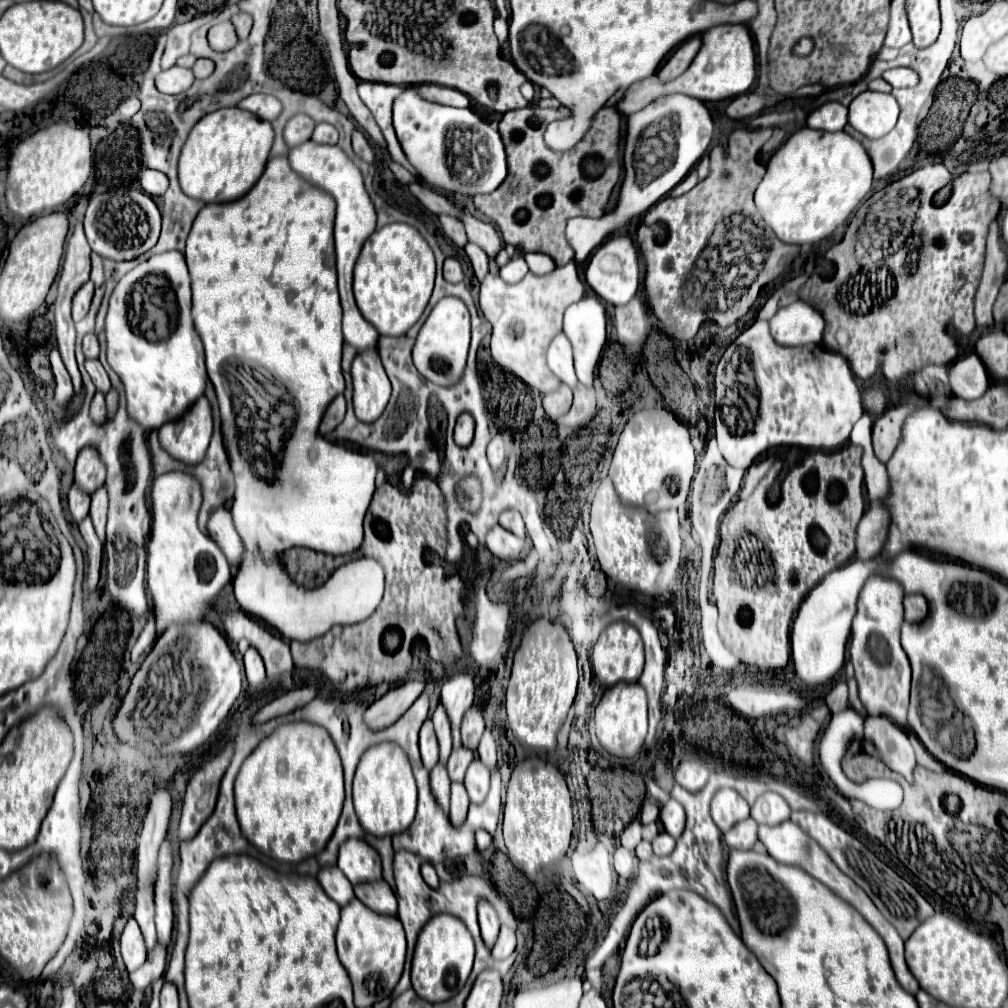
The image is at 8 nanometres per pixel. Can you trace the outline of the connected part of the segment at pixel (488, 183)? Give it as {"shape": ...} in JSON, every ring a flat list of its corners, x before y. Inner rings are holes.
{"shape":[[406,86,394,100,394,130,404,154,420,170,420,178,436,190,474,196,496,190,506,178,506,152,500,134,470,108,428,102,414,86]]}

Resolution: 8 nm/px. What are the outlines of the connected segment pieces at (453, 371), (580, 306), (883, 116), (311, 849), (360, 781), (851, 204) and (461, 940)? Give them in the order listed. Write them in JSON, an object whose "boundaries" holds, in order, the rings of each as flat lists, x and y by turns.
{"boundaries":[[[446,296,432,308,430,316,426,318,426,322,418,332,412,350,414,366,426,380,438,386,452,386,464,374,468,346,470,346,470,312,460,298]],[[594,296,574,302,564,314,564,334,574,348,574,366,580,382,594,382,594,370,606,344,606,308]],[[862,92,850,104,848,124,866,138,886,136,898,120,898,102,892,94]],[[310,722,278,726,244,760,234,796,242,834,260,852,282,862,316,856,332,836,344,802,342,764,330,734]],[[382,742,362,754,354,774,354,808,360,826,374,836,404,832,416,814,416,782,408,756,398,744]],[[800,128,794,132,770,158,766,176,756,188,754,202,764,222,786,244,814,244,828,238,840,224,848,220,852,210,872,190,872,162,858,140,842,132,818,132,812,128]],[[452,914,432,916,422,928,416,942,411,967,412,988,426,1002,444,1002,462,990,472,970,472,962,474,940,468,934,464,922,460,922,460,918]]]}

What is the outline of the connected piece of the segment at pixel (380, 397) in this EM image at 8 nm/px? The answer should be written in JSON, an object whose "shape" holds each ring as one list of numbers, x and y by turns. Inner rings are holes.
{"shape":[[376,350,356,354,352,362,354,410,362,422,374,422,390,398,390,382]]}

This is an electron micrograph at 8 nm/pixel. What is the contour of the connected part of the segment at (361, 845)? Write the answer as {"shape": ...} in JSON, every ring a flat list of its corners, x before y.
{"shape":[[348,838,340,846,338,868,352,884,382,880,382,866,378,852,362,838]]}

